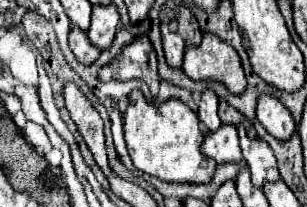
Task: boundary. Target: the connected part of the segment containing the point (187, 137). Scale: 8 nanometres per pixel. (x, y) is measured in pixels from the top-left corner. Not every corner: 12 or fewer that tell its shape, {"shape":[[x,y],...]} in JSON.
{"shape":[[134,90],[124,140],[164,182],[208,182],[200,120],[178,98]]}

